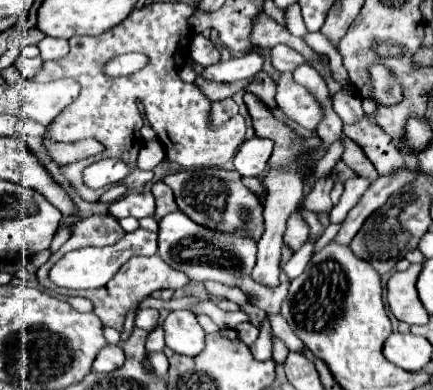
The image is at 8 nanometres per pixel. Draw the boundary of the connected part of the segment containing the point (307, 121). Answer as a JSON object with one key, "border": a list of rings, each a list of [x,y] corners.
{"border":[[[282,72],[278,80],[276,102],[284,110],[284,114],[296,120],[300,126],[314,130],[316,124],[322,120],[320,104],[292,80],[290,72]]]}

